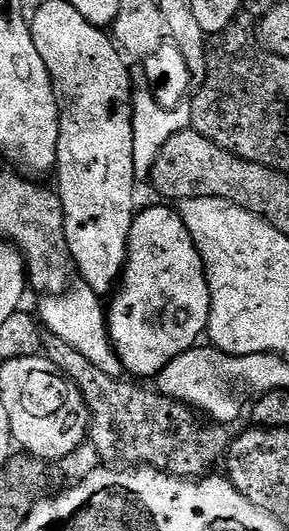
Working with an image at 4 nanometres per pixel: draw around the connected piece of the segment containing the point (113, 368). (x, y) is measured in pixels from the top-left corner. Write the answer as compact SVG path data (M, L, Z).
M78 281L64 294L47 295L41 302L36 315L49 334L60 337L60 341L68 341L72 349L84 353L84 357L88 357L88 361L92 361L96 369L108 373L108 377L123 378L122 362L110 341L108 311L104 306L103 296L97 295L87 283Z

